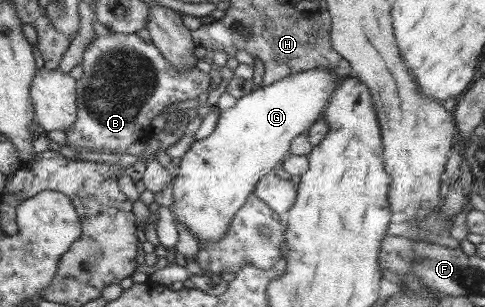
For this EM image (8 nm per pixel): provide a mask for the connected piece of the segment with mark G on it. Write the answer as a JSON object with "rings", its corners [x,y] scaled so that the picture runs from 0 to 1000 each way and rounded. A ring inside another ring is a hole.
{"rings":[[[658,218],[594,241],[592,254],[522,293],[515,306],[489,322],[480,352],[456,362],[443,423],[419,456],[402,459],[367,541],[355,616],[359,655],[351,671],[361,723],[381,730],[408,782],[429,792],[454,785],[454,775],[472,749],[476,717],[505,664],[513,635],[524,625],[538,580],[561,564],[598,502],[596,479],[604,450],[635,433],[641,410],[658,391],[662,368],[678,342],[678,322],[687,316],[687,296],[703,283],[705,261],[691,248],[682,225]]]}

